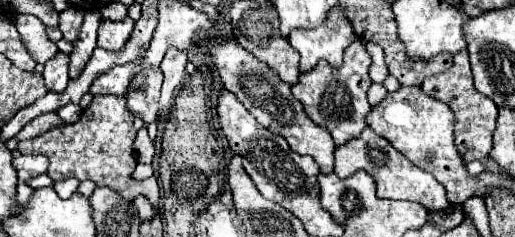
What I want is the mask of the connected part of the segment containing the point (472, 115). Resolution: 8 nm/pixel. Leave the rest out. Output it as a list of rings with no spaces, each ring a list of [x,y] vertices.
[[[459,52],[453,60],[453,66],[441,74],[429,76],[423,82],[423,92],[445,102],[453,114],[455,114],[455,146],[465,162],[469,160],[483,160],[487,158],[491,150],[491,134],[495,130],[495,120],[497,120],[497,106],[479,94],[473,86],[473,76],[471,76],[471,66],[469,66],[469,56],[467,52]]]

